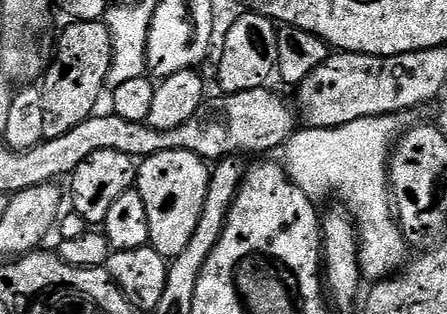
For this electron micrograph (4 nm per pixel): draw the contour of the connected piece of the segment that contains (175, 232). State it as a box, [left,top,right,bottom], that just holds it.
[134,151,209,261]

